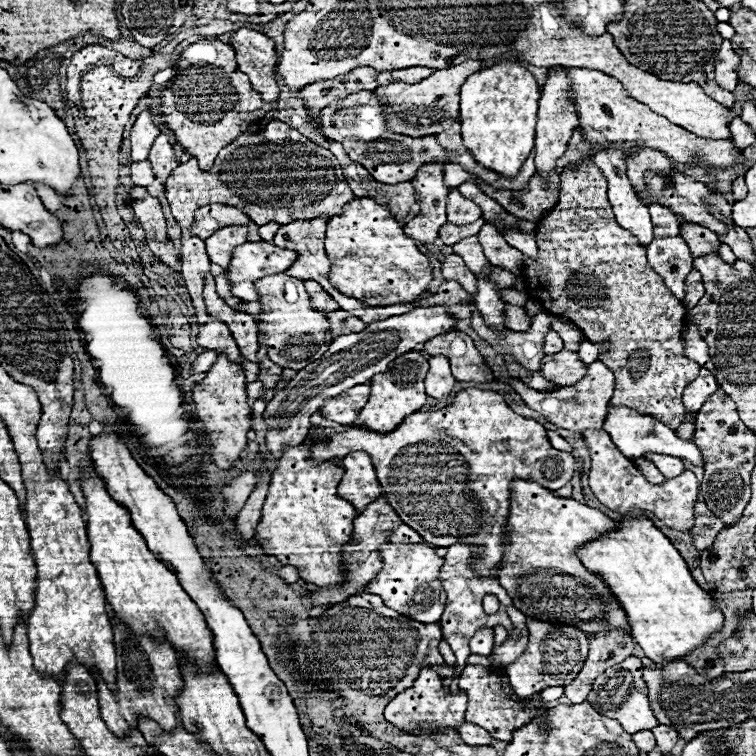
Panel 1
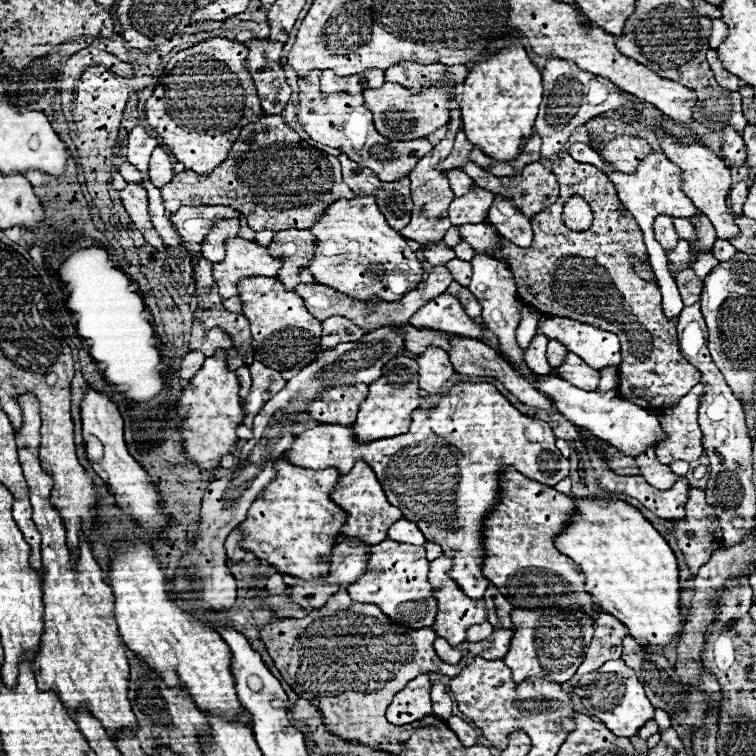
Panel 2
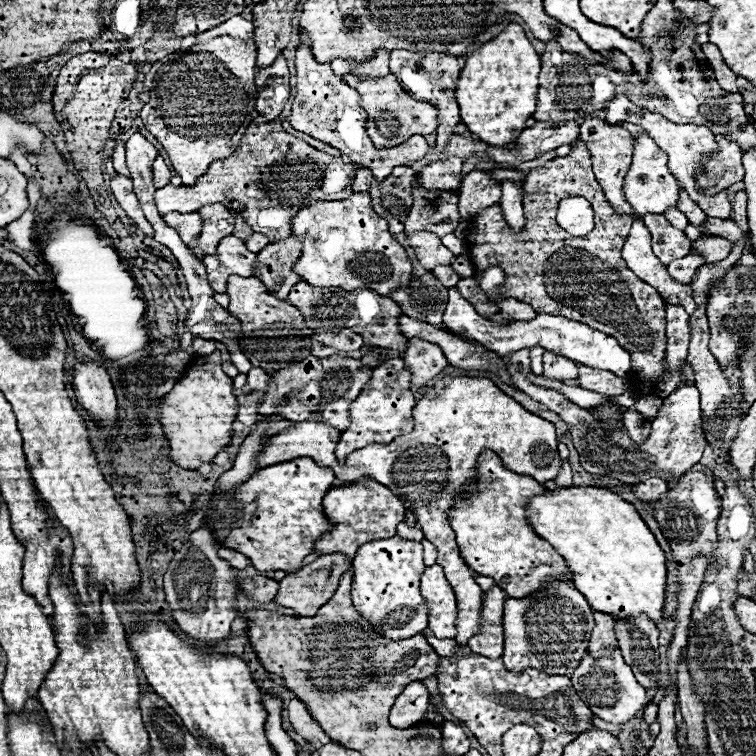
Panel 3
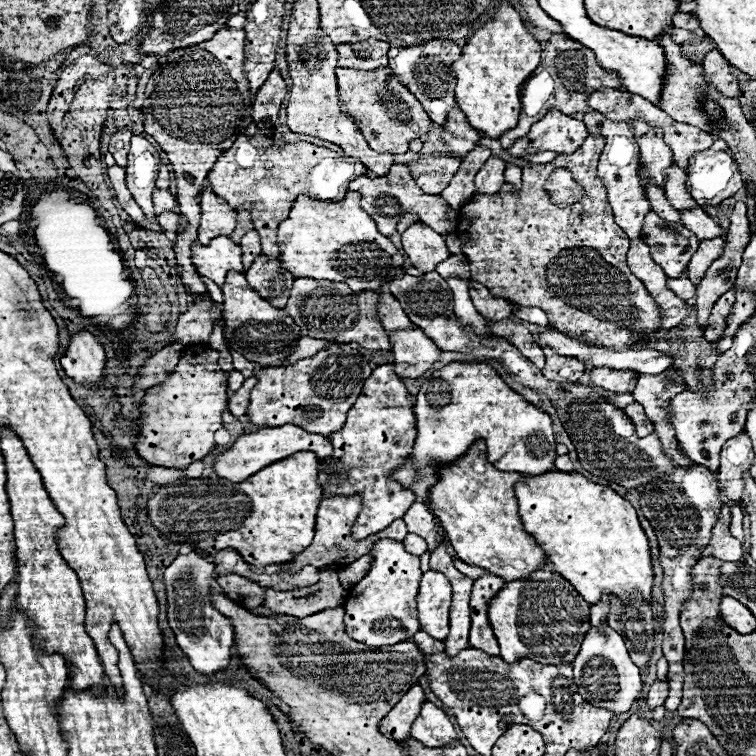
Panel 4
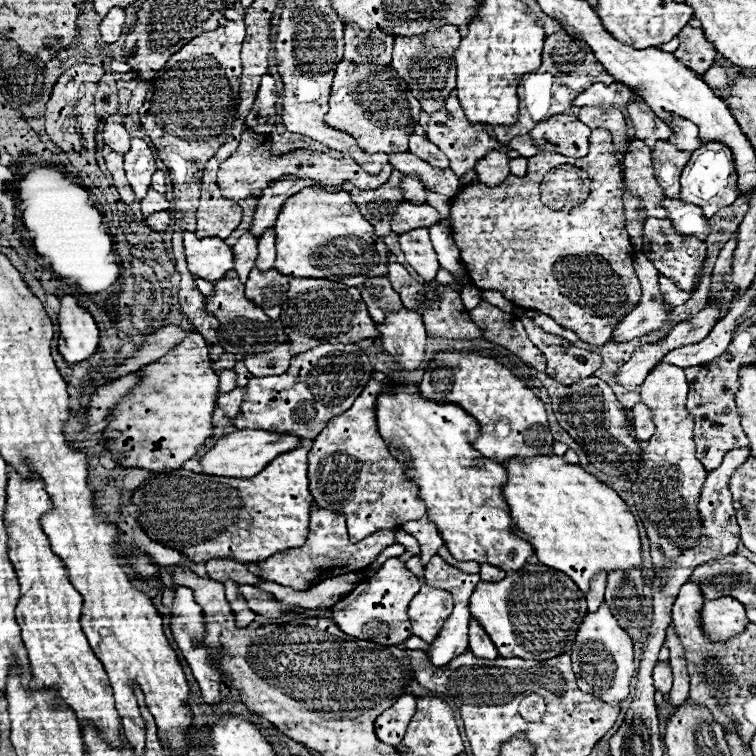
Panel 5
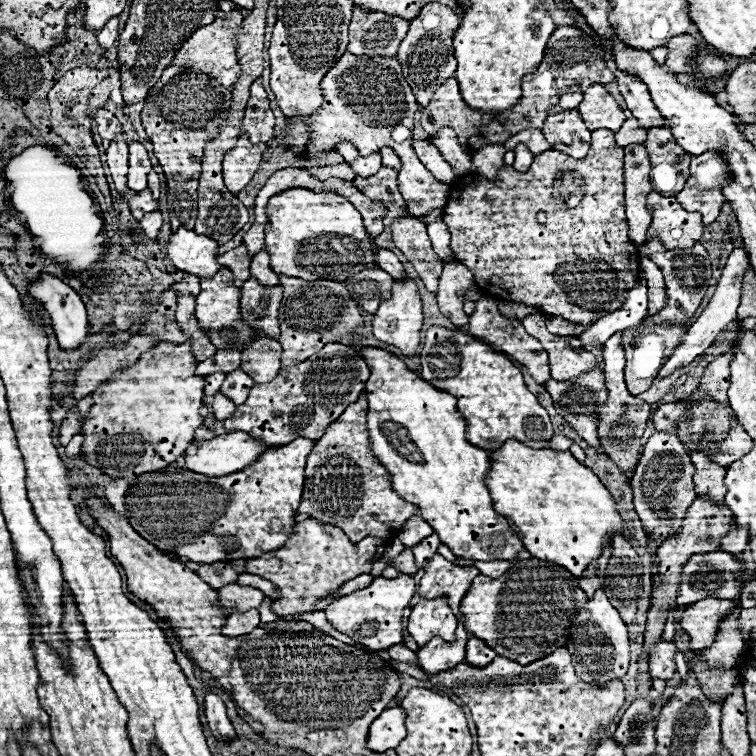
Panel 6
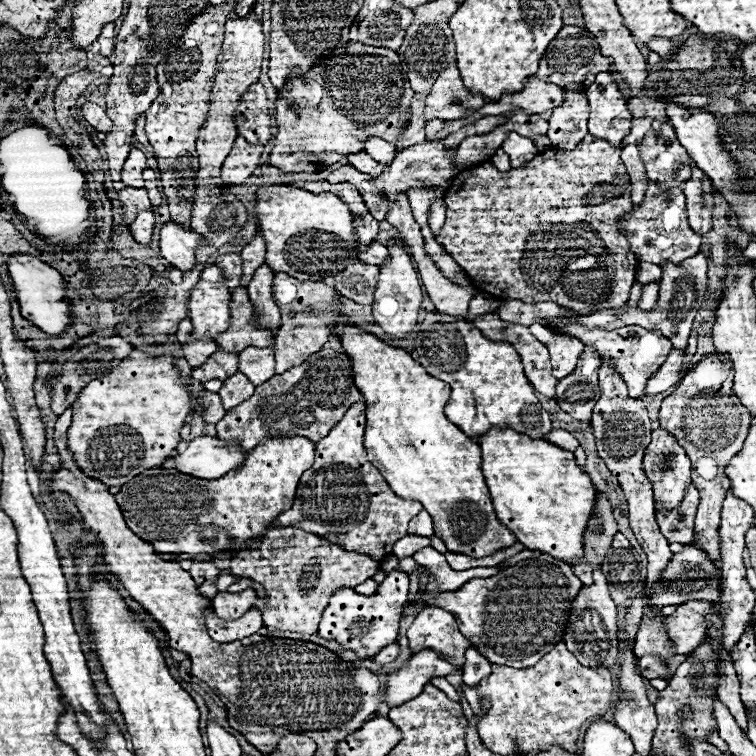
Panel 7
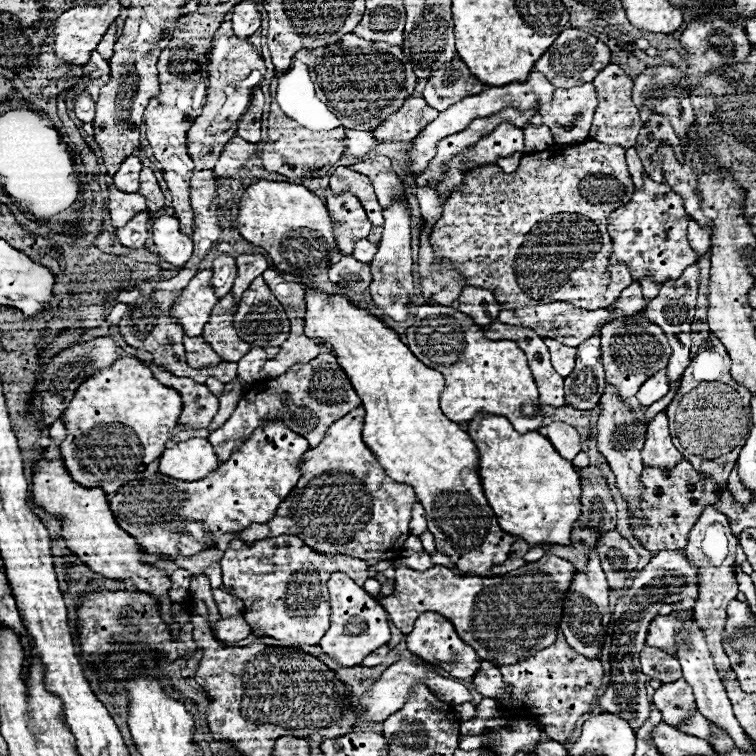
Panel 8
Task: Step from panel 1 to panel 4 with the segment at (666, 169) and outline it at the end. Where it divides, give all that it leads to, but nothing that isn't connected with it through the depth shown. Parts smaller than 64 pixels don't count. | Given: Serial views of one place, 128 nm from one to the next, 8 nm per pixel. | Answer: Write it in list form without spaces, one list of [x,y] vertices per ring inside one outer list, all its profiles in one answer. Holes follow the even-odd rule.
[[[590,110],[584,114],[584,124],[590,134],[602,134],[606,136],[606,146],[602,150],[600,162],[598,162],[598,176],[604,180],[608,202],[614,210],[614,218],[620,224],[620,228],[628,234],[630,240],[642,236],[642,224],[646,212],[650,212],[650,202],[646,200],[644,188],[638,180],[638,146],[634,140],[634,134],[626,122],[610,122],[604,114]]]

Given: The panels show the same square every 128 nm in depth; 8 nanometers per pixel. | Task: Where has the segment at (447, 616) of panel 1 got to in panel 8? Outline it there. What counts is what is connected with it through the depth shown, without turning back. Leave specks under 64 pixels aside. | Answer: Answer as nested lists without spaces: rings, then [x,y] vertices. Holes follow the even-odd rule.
[[[424,612],[418,616],[414,630],[406,636],[406,648],[428,664],[438,664],[438,666],[446,664],[448,670],[452,668],[454,678],[460,678],[466,682],[472,682],[476,672],[480,670],[480,658],[476,656],[476,652],[468,644],[464,644],[454,632],[454,626],[436,612]]]

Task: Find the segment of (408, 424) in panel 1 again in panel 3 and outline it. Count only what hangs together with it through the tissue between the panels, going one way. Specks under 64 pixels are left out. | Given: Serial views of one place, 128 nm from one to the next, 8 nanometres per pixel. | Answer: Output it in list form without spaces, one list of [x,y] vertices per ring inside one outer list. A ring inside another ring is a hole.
[[[446,376],[442,380],[436,380],[426,392],[424,396],[416,402],[414,406],[414,430],[410,434],[406,434],[404,438],[396,438],[392,444],[382,446],[382,444],[372,444],[368,448],[356,450],[346,458],[346,464],[340,466],[336,456],[334,456],[334,448],[338,444],[338,436],[340,432],[336,432],[336,428],[326,426],[326,424],[316,424],[316,422],[304,422],[304,424],[294,424],[282,432],[278,432],[276,436],[270,436],[262,450],[256,456],[256,464],[258,468],[270,466],[270,464],[278,464],[278,462],[286,462],[286,460],[294,460],[294,458],[302,458],[302,456],[310,456],[314,462],[318,462],[320,466],[328,466],[334,470],[336,478],[340,480],[360,480],[362,476],[374,478],[376,482],[384,484],[386,488],[392,490],[394,496],[398,496],[400,500],[404,500],[404,506],[408,510],[412,510],[418,518],[418,522],[422,524],[422,532],[424,538],[430,540],[436,548],[438,548],[438,560],[436,564],[442,566],[446,578],[450,580],[454,594],[456,594],[456,602],[458,602],[458,616],[456,616],[456,642],[460,646],[468,644],[468,640],[474,636],[474,632],[480,630],[480,608],[482,608],[482,588],[474,582],[472,578],[472,570],[464,564],[464,560],[460,558],[460,550],[456,546],[454,540],[454,532],[448,524],[448,508],[454,500],[454,496],[458,492],[466,492],[460,490],[462,484],[466,484],[466,480],[476,476],[476,458],[480,454],[482,448],[490,448],[492,452],[496,452],[496,456],[502,460],[504,468],[510,468],[516,474],[528,474],[534,480],[538,480],[540,484],[554,480],[560,472],[560,456],[556,450],[556,430],[554,424],[528,412],[522,404],[518,404],[514,398],[510,398],[508,394],[504,394],[490,378],[468,378],[468,376]]]

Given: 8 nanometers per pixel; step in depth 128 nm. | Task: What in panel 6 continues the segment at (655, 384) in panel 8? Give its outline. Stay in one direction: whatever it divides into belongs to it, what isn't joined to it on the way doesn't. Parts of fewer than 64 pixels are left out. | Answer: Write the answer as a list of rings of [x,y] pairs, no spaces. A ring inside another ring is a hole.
[[[742,242],[736,250],[730,254],[728,264],[726,264],[726,268],[724,268],[724,272],[722,272],[722,278],[720,278],[718,286],[716,286],[716,292],[714,292],[710,304],[708,304],[706,310],[700,314],[700,318],[696,320],[696,324],[692,324],[692,326],[688,328],[688,332],[682,336],[682,340],[680,340],[680,344],[676,346],[674,354],[672,354],[672,356],[668,358],[668,362],[660,368],[658,378],[668,378],[668,376],[672,376],[676,370],[686,368],[692,360],[696,360],[696,358],[714,342],[716,334],[722,332],[724,326],[728,326],[730,322],[736,320],[736,310],[738,310],[738,304],[740,304],[740,292],[742,292],[742,278],[744,278],[744,272],[746,272],[746,268],[748,268],[748,264],[750,264],[750,262],[748,262],[748,254],[744,252],[744,244]]]

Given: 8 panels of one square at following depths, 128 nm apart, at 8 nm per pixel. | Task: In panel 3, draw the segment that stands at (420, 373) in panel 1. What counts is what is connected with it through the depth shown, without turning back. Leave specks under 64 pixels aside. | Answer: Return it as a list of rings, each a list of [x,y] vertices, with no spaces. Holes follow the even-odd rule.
[[[400,358],[382,362],[378,368],[374,368],[372,378],[368,380],[368,384],[364,384],[364,390],[348,408],[350,426],[340,434],[340,442],[336,446],[340,464],[344,464],[346,456],[354,450],[366,448],[370,444],[390,444],[398,436],[412,432],[414,404],[416,400],[410,390],[410,372],[404,370],[404,362]]]

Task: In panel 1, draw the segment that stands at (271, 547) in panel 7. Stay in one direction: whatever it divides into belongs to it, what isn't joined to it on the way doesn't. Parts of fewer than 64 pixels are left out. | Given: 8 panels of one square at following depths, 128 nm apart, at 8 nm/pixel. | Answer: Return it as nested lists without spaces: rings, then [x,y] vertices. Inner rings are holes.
[[[354,452],[348,454],[342,462],[344,478],[338,486],[338,496],[348,500],[358,514],[374,502],[378,496],[382,496],[382,488],[376,480],[376,472],[372,468],[370,456],[366,452]]]

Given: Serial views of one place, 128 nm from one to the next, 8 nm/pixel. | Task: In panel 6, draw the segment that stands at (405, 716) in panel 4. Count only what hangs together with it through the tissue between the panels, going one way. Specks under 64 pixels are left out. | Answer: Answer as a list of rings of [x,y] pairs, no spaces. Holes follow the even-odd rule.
[[[388,708],[384,710],[368,730],[368,748],[374,752],[384,752],[396,748],[406,738],[404,726],[404,710],[402,708]]]

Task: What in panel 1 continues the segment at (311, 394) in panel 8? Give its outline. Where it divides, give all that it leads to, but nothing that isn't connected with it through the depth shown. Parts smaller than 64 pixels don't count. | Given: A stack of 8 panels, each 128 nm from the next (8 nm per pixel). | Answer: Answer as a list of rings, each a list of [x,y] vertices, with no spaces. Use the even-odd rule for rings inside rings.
[[[358,384],[338,396],[332,396],[326,400],[326,404],[318,410],[326,420],[338,422],[342,426],[350,426],[356,422],[356,416],[360,414],[360,408],[368,402],[368,384]]]

